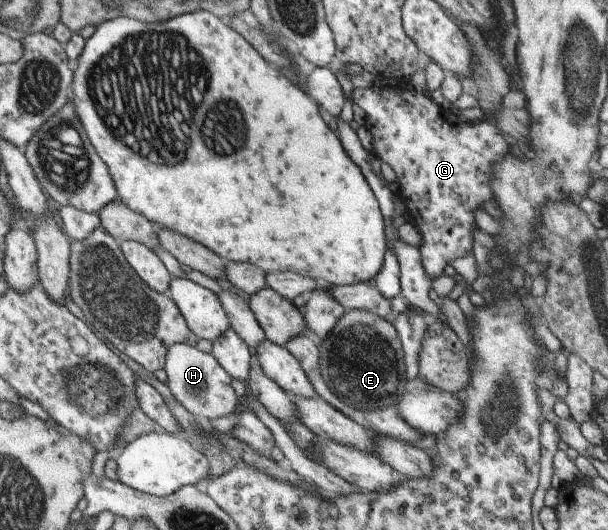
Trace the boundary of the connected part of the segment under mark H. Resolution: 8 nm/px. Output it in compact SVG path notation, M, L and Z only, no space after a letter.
M174 344L167 349L163 369L166 374L164 383L174 399L199 421L224 417L240 407L230 385L230 376L212 354L204 353L195 346Z

